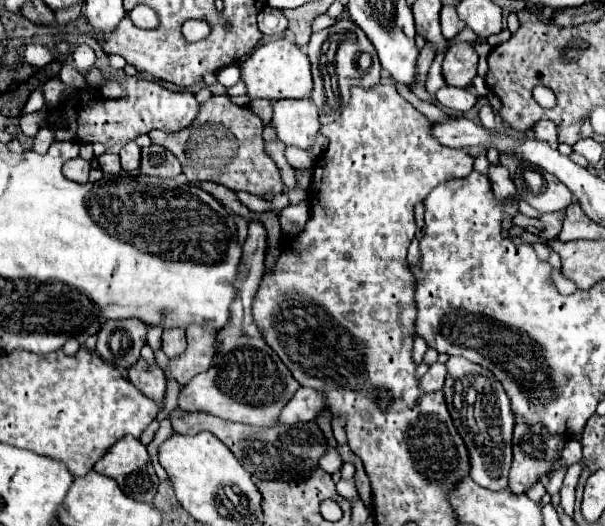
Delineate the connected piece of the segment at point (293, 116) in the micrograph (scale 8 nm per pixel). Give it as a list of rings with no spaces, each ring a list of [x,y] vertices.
[[[281,99],[273,103],[273,121],[277,137],[285,145],[309,149],[319,131],[317,107],[311,99]]]

